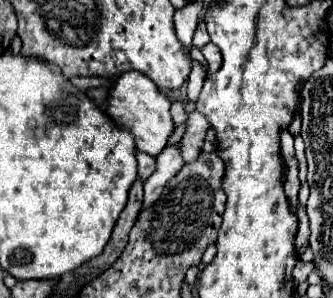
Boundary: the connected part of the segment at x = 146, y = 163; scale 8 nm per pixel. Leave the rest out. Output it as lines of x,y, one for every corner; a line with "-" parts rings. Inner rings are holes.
137,152
137,160
139,160
139,178
141,182
145,182
151,176
151,172
155,170
155,158
145,152

